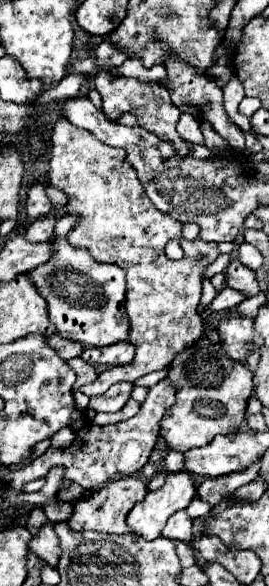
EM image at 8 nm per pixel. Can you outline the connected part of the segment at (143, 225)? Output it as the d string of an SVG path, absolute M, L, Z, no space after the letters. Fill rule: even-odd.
M60 117L50 133L52 141L52 159L50 159L50 185L64 191L68 195L68 213L78 213L80 223L68 233L68 241L74 247L86 247L92 257L100 263L114 263L126 271L128 277L128 293L126 293L126 315L130 321L130 343L136 347L136 357L130 365L116 366L98 375L96 381L90 385L84 385L80 391L88 397L102 395L108 391L110 385L118 381L136 381L142 375L160 371L168 367L172 357L180 353L186 345L192 345L196 339L202 337L202 317L198 315L198 303L202 295L202 275L208 269L212 261L220 255L218 245L210 245L202 239L186 241L182 237L182 223L170 219L170 215L158 211L152 201L146 197L134 169L130 163L126 163L126 151L108 147L100 143L92 133L74 127L66 117ZM178 239L184 251L184 259L172 261L166 257L164 247L168 241ZM204 255L204 261L196 263L196 259Z

